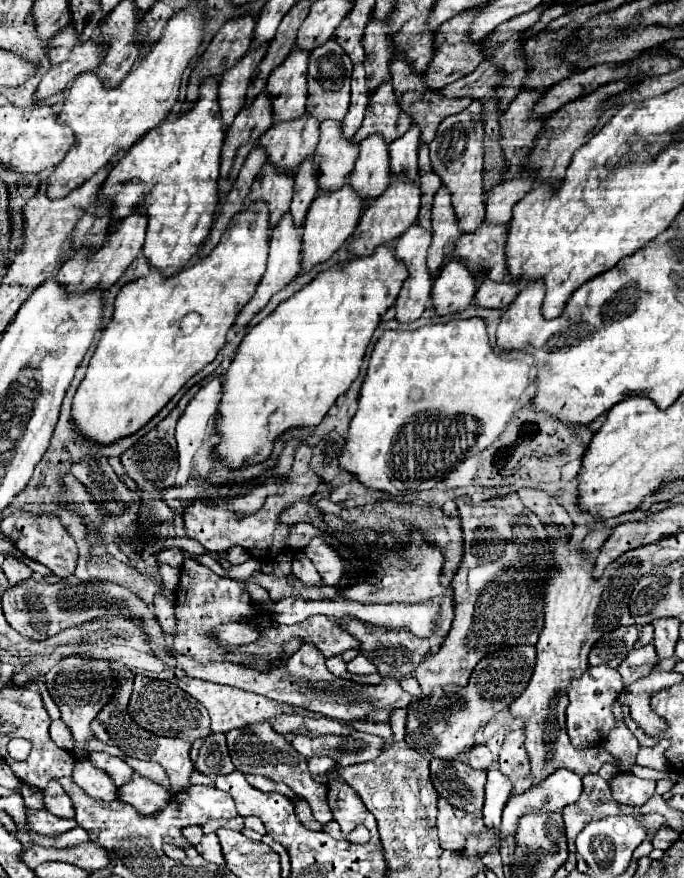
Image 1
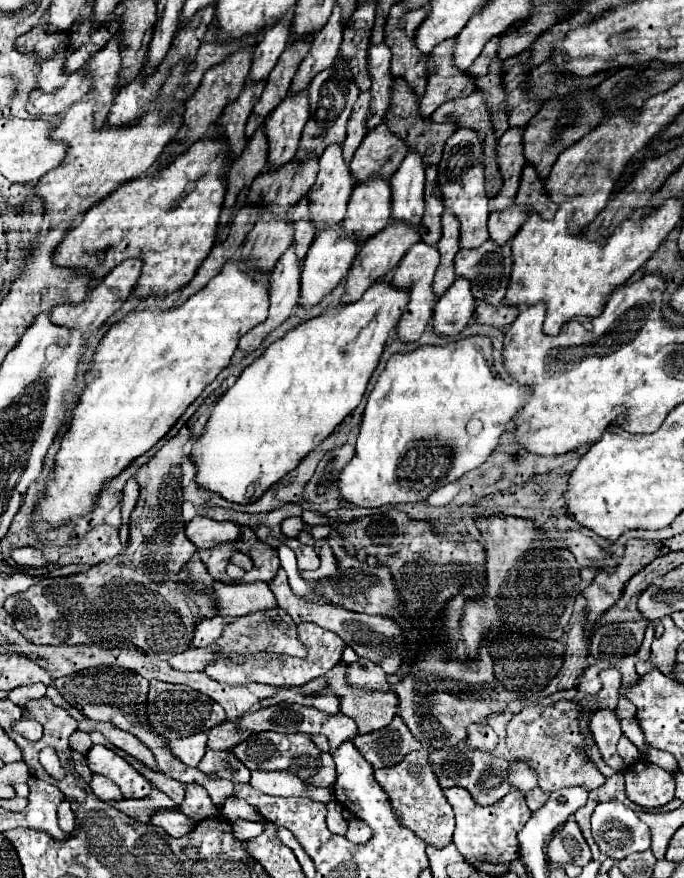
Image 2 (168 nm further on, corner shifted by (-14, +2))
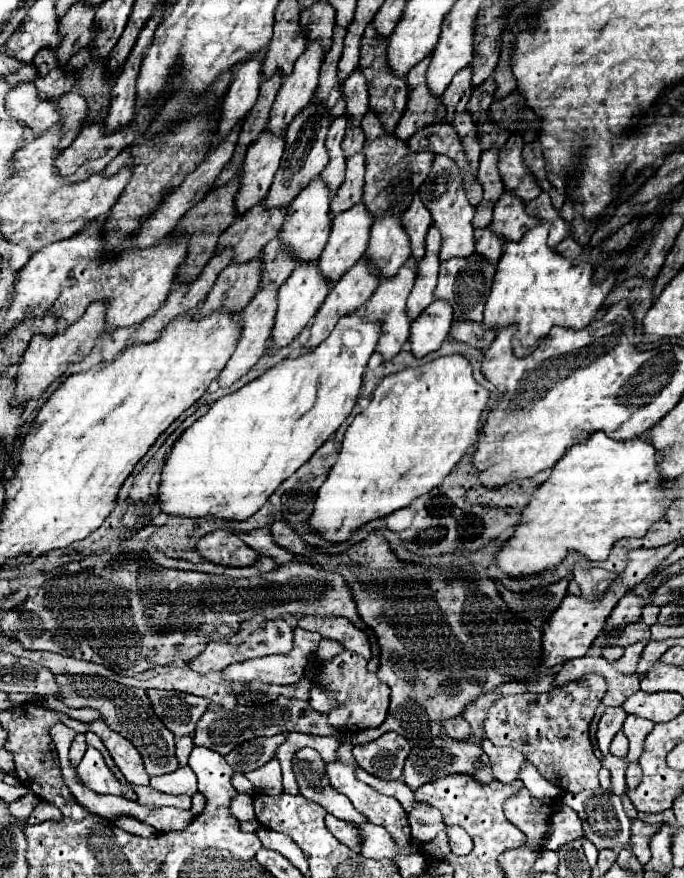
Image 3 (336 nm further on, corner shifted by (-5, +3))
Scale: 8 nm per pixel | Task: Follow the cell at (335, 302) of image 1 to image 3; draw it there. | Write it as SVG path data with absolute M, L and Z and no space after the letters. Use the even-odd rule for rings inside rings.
M364 311L344 315L332 333L312 351L298 357L286 357L258 379L246 383L242 389L220 397L210 405L208 413L190 425L182 437L174 443L168 461L162 471L158 499L166 515L186 517L218 517L218 519L248 519L254 515L276 487L298 471L314 451L336 433L356 405L362 375L370 355L382 333L382 323L368 321Z

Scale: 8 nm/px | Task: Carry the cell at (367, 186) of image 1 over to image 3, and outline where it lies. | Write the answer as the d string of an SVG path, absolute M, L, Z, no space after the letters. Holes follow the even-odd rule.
M356 203L354 207L334 215L330 239L318 259L324 275L330 275L330 279L336 281L348 271L348 267L362 259L368 249L372 223L374 215L364 203Z

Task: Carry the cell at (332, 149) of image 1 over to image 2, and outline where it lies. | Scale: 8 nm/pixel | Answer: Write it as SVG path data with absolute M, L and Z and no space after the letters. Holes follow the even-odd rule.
M337 144L329 146L323 152L323 156L319 158L319 176L309 190L309 218L315 226L315 230L331 228L331 226L343 222L353 186L355 186L355 178L353 178L349 166L345 164L345 160L341 156L341 148Z

